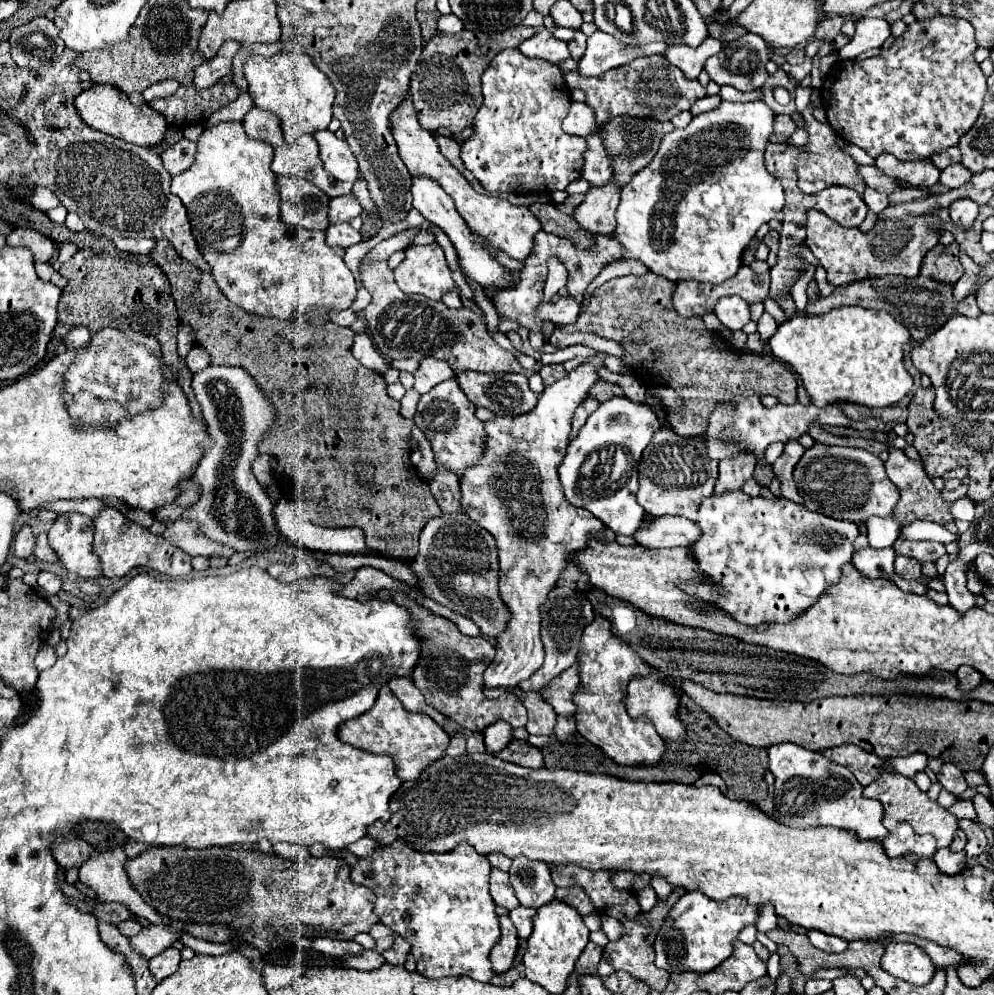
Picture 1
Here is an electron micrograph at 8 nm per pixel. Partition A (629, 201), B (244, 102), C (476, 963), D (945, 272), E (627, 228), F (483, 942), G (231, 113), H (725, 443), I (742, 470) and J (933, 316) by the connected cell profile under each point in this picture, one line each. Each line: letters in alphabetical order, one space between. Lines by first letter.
A E
B G
C F
D
H
I
J

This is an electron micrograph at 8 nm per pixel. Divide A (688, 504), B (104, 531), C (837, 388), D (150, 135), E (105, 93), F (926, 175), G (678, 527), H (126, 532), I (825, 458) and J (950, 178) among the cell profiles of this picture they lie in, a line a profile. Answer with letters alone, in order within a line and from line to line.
A
B H
C
D E
F
G
I
J

